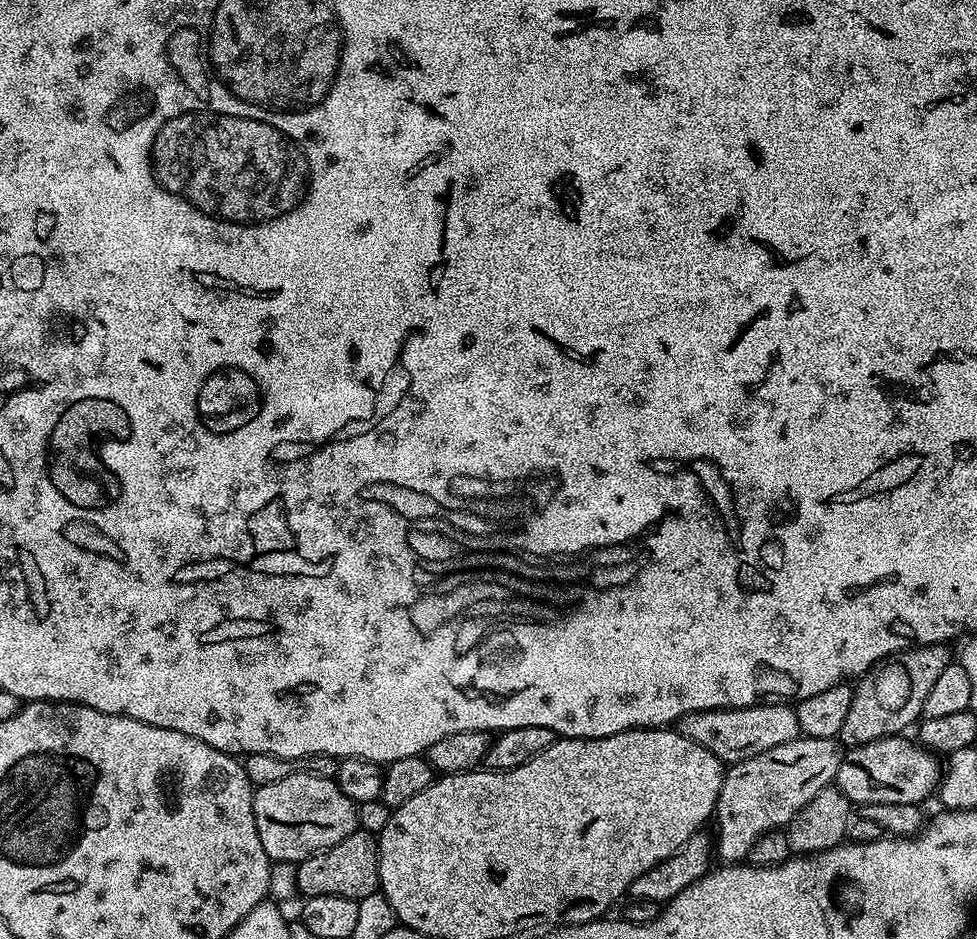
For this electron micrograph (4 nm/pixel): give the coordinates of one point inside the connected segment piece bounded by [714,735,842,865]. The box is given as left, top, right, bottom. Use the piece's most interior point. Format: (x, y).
(758, 795)

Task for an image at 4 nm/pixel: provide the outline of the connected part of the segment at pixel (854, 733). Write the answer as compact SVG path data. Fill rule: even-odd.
M931 644L925 648L909 648L873 667L859 677L853 691L850 712L843 723L838 740L841 745L855 746L881 740L883 736L903 733L921 719L926 694L942 670L950 663L949 649L942 644Z

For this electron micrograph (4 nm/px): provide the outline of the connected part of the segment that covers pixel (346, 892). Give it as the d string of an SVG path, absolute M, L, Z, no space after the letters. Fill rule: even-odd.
M357 830L342 838L337 845L322 849L295 865L296 891L301 897L334 894L342 898L360 901L374 894L380 887L378 878L378 854L380 846L371 831Z

